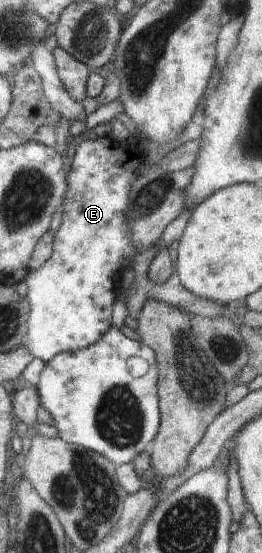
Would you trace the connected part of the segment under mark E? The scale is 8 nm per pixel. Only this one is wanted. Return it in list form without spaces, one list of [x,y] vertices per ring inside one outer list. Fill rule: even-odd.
[[[104,136],[98,137],[94,140],[82,140],[76,146],[71,169],[66,177],[67,188],[65,198],[62,200],[63,203],[60,206],[62,211],[62,222],[54,234],[51,256],[49,257],[49,260],[41,266],[41,268],[37,268],[37,270],[33,270],[33,272],[28,271],[27,276],[24,278],[25,284],[27,284],[26,297],[28,298],[30,309],[29,320],[27,320],[27,336],[21,347],[25,348],[25,350],[33,356],[33,359],[41,358],[41,360],[46,363],[49,362],[53,356],[61,354],[61,352],[76,351],[87,348],[88,346],[91,346],[93,342],[97,342],[97,340],[99,340],[99,338],[101,338],[101,336],[103,336],[103,334],[112,327],[112,310],[118,293],[119,282],[121,281],[121,269],[132,268],[133,260],[135,260],[135,256],[137,256],[137,246],[135,246],[135,244],[133,244],[133,240],[131,240],[131,228],[129,228],[131,224],[127,222],[127,216],[125,216],[125,210],[129,208],[129,192],[131,192],[131,186],[133,186],[133,182],[137,180],[142,169],[147,166],[145,164],[145,156],[147,156],[148,151],[140,146],[137,141],[138,139],[135,136],[132,136],[130,140],[122,144],[111,136]]]

